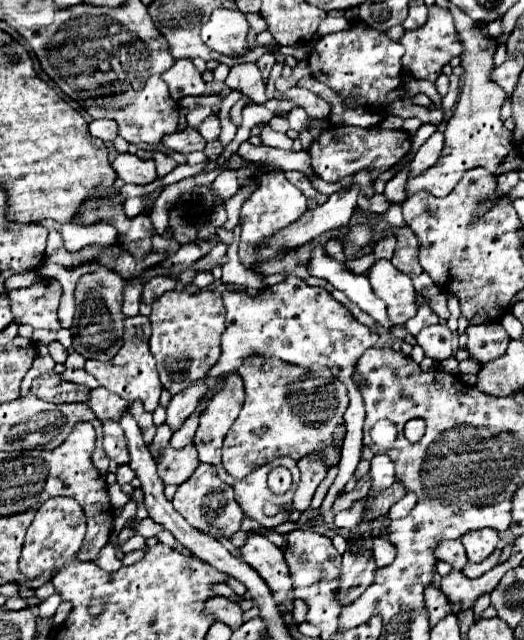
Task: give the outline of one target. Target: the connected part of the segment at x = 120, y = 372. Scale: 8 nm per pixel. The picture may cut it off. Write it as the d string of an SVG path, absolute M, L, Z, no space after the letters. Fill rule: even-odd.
M129 316L125 318L125 332L123 332L123 346L119 348L119 352L105 364L101 364L99 360L87 360L85 362L85 370L107 390L115 392L117 396L133 402L133 400L141 400L147 412L153 412L159 404L159 396L161 396L161 382L157 376L157 368L155 368L155 358L149 352L149 336L147 336L147 328L149 326L137 326L137 316Z

